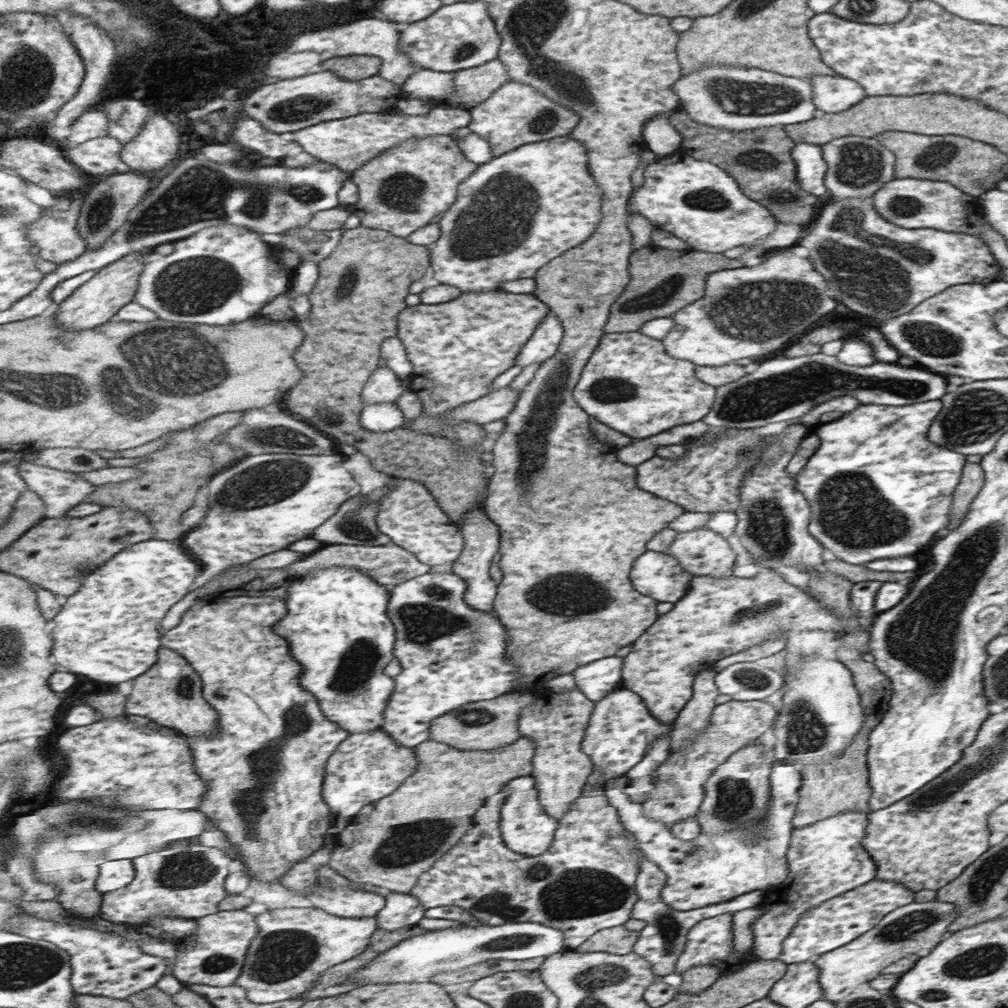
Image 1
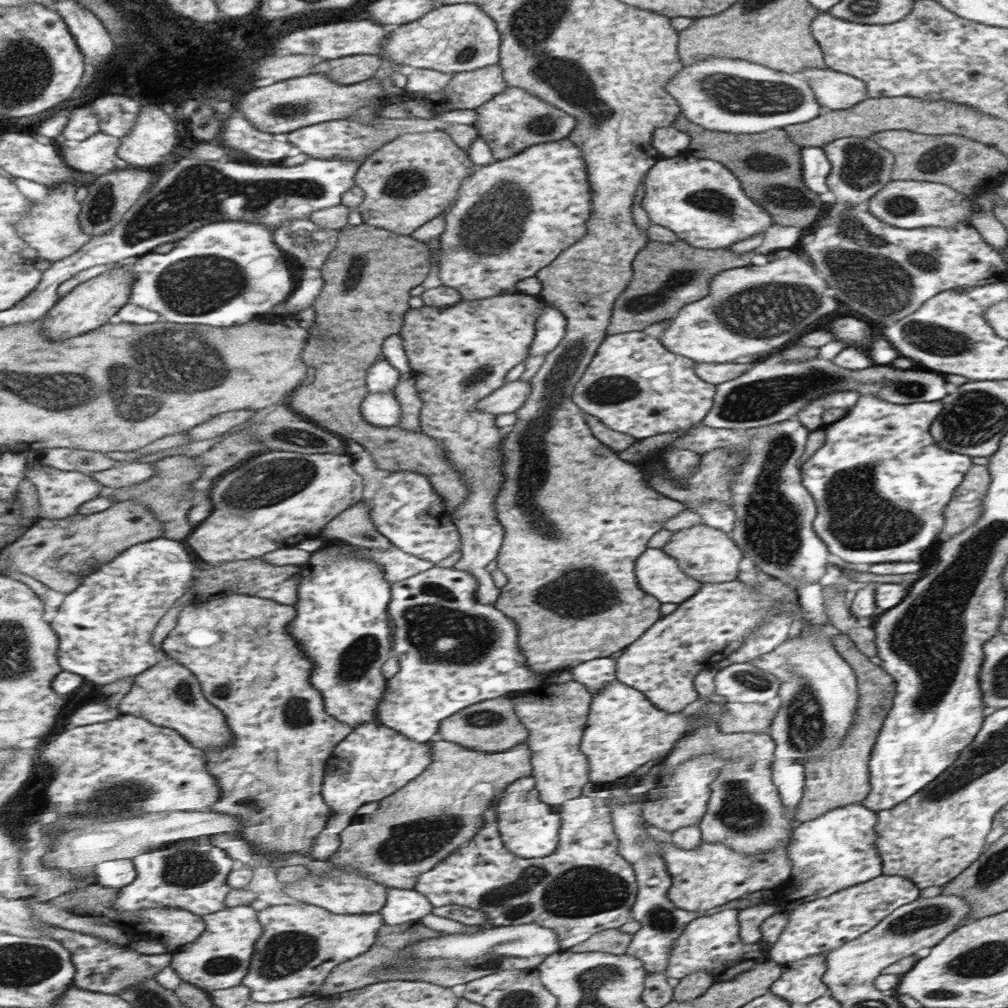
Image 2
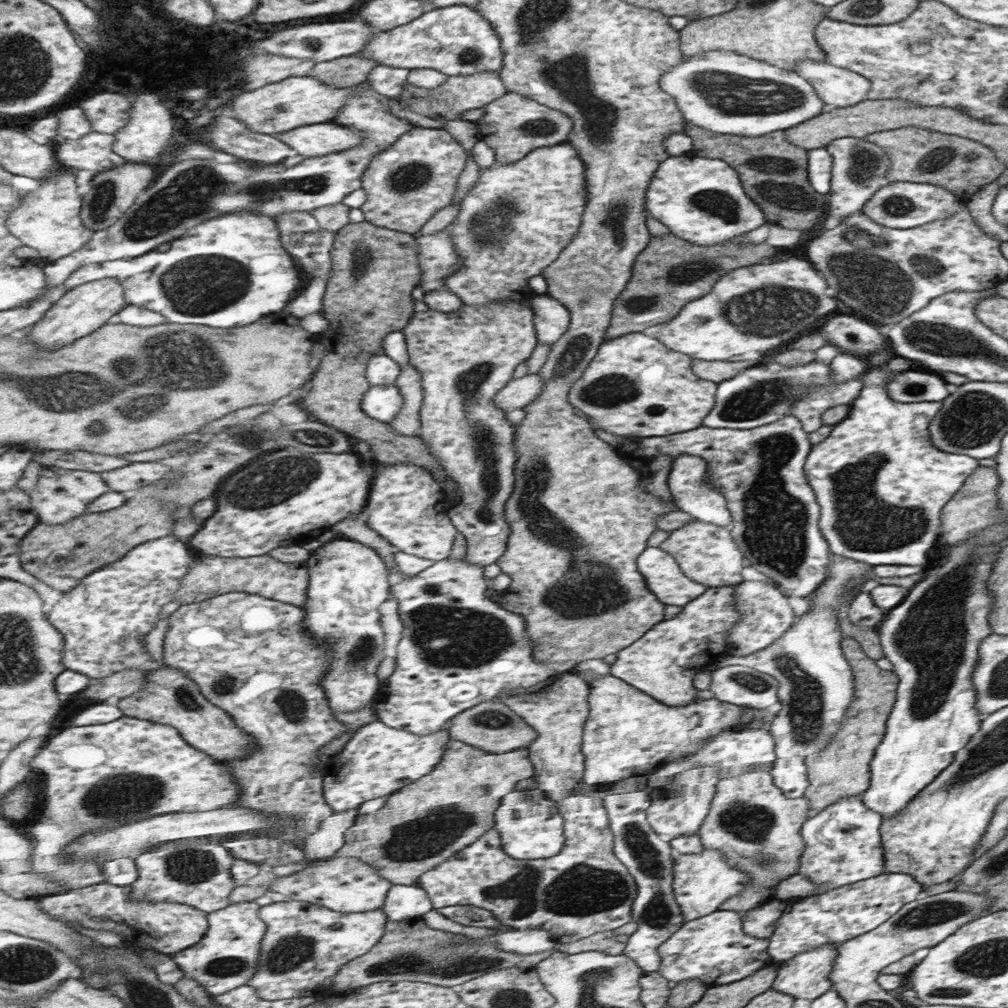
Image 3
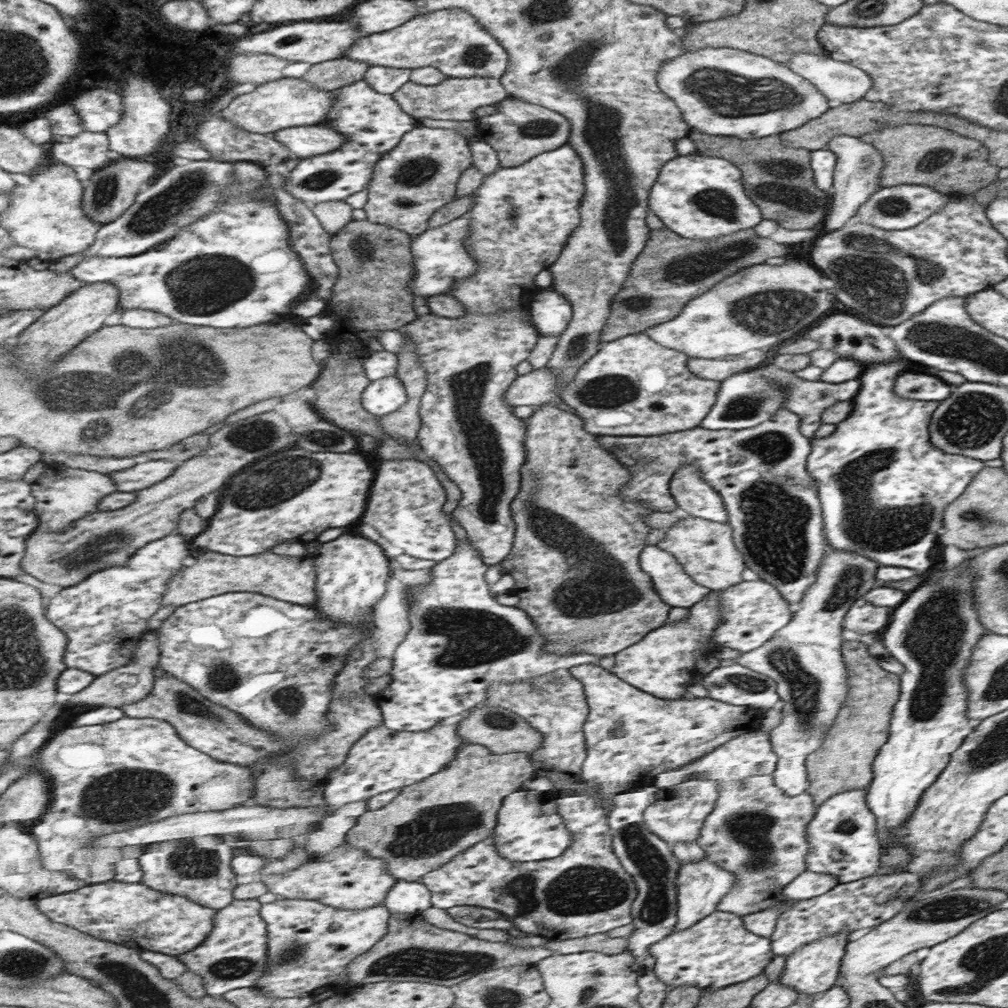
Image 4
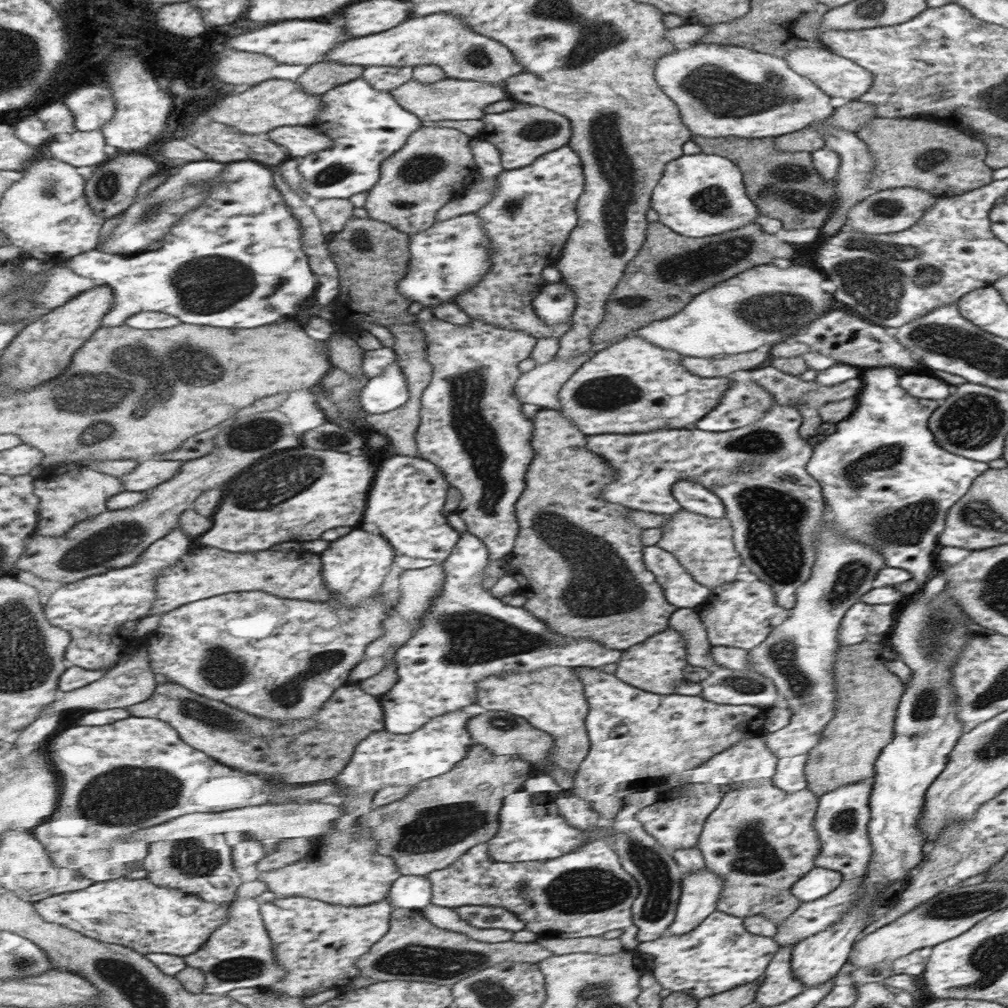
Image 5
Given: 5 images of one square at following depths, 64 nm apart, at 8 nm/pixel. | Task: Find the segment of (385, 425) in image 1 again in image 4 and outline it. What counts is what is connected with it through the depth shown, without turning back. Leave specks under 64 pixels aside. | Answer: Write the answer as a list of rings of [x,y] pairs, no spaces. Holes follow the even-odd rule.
[[[396,374],[372,381],[365,388],[364,408],[374,417],[389,417],[408,402],[404,384]]]

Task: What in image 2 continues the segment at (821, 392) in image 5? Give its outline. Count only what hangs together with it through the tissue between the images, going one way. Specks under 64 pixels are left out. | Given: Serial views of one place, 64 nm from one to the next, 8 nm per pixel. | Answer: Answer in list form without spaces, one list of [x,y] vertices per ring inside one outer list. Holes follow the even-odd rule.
[[[838,392],[831,393],[819,400],[807,403],[805,409],[798,415],[800,422],[804,424],[810,432],[824,427],[822,416],[831,409],[850,410],[858,402],[856,392]]]

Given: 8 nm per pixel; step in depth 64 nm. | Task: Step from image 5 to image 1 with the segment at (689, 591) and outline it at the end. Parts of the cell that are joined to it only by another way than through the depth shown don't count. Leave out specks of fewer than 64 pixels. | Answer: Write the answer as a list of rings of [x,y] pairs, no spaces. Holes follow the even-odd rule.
[[[649,548],[637,558],[632,570],[633,586],[659,603],[678,602],[692,586],[692,577],[671,554]]]

